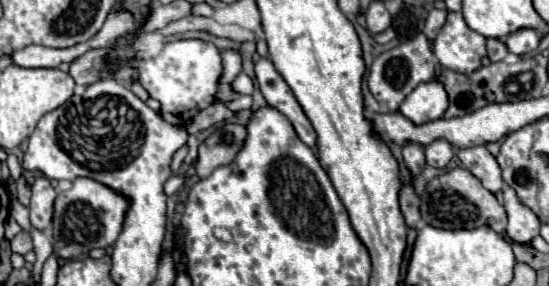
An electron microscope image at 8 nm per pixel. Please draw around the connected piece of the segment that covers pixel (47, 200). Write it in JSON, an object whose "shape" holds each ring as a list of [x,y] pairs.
{"shape":[[[38,175],[32,185],[32,201],[30,201],[30,223],[38,231],[46,231],[52,225],[56,191],[44,175]]]}

